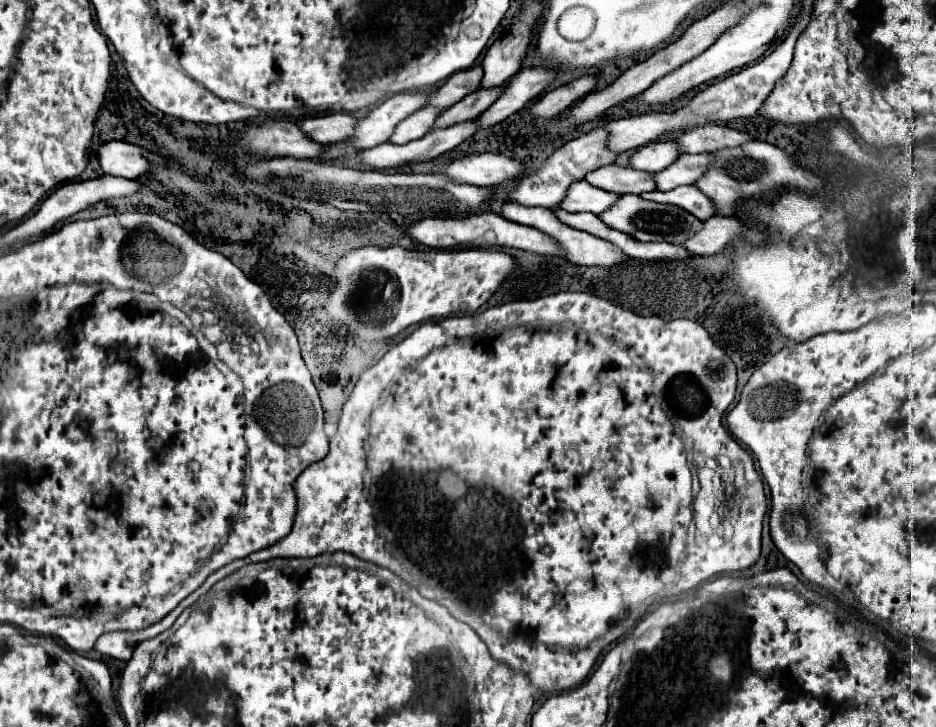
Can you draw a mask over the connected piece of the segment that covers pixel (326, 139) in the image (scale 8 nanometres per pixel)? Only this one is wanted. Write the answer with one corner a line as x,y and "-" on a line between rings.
334,112
334,114
302,120
300,128
320,144
340,144
346,142
350,134
354,134
354,122
358,122
358,118
354,118
352,114

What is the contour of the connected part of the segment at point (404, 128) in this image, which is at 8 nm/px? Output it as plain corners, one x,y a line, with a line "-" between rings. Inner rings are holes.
426,106
426,108
418,110
418,112
414,112
412,116
408,116
406,120
402,120
402,122
396,126
390,142
392,142
392,144
406,144
406,142
410,142
410,140
422,138
422,136
432,128
432,124
436,122
436,118
438,118
442,112
444,112
444,110
434,110
434,106

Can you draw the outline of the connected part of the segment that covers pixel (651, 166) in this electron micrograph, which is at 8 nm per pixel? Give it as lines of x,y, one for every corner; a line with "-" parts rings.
652,142
636,150
636,154
630,158
630,166
644,172
660,172
668,168
678,156
680,156
678,142

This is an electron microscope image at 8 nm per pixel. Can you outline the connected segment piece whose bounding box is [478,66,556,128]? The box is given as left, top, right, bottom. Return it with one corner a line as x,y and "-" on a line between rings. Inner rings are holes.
546,66
538,68
522,68
516,76
510,78
510,84
506,86
504,94
494,102
480,118
480,128
488,128
492,124
498,124
506,120
508,116
522,110
528,102
538,98
548,84
556,78
556,70
550,70

